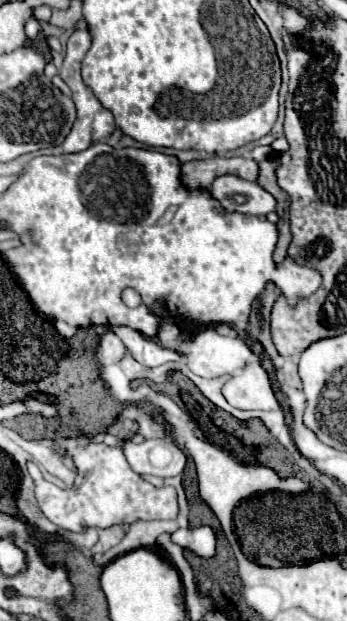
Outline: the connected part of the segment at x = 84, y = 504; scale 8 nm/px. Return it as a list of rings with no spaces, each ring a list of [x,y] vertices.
[[[88,437],[58,441],[66,449],[76,465],[76,485],[72,489],[60,489],[56,485],[36,485],[34,495],[42,513],[60,529],[82,531],[84,527],[110,527],[132,523],[136,519],[174,519],[178,515],[176,491],[172,487],[152,487],[128,465],[122,449],[96,443]]]

